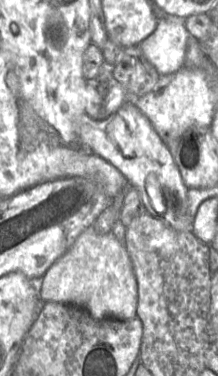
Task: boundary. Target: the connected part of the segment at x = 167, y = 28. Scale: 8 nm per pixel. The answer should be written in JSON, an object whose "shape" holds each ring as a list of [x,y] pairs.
{"shape":[[[166,16],[139,47],[160,76],[176,73],[184,67],[190,38],[183,18]]]}

